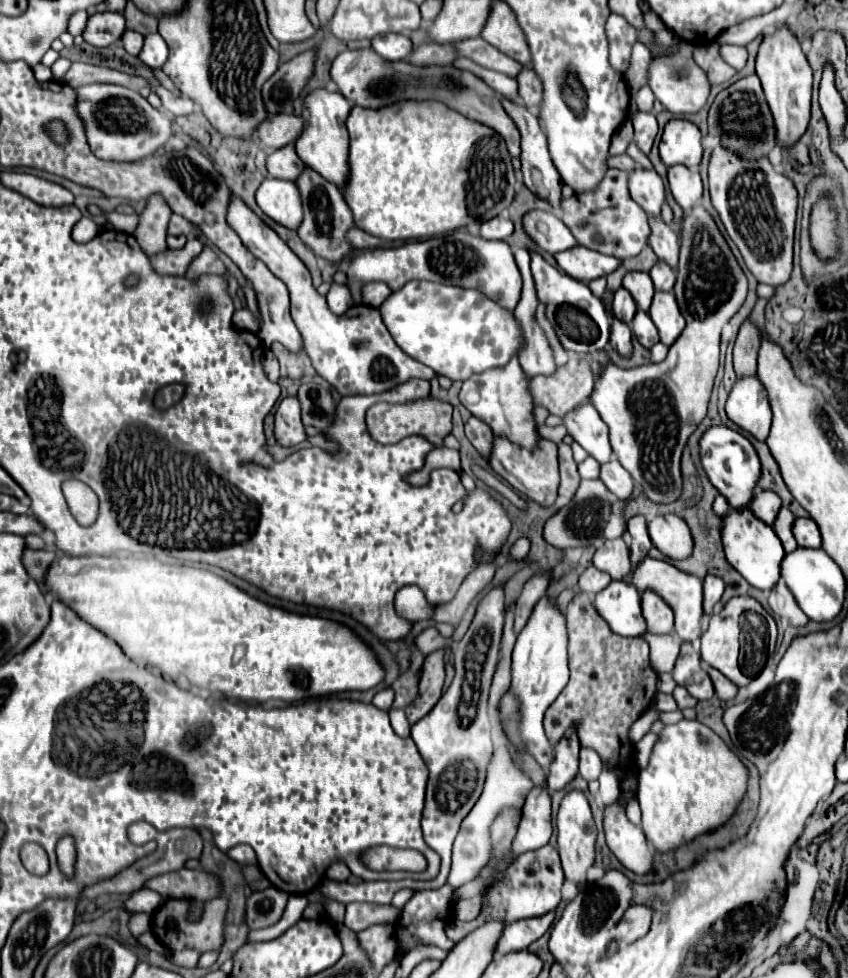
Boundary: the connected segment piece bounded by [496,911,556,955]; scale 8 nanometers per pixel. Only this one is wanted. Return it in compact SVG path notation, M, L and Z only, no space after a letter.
M550 911L546 915L540 917L532 917L532 919L520 919L516 923L510 923L504 929L504 935L496 947L498 955L506 955L510 951L522 951L526 949L530 943L534 943L536 939L540 939L552 925L556 913Z

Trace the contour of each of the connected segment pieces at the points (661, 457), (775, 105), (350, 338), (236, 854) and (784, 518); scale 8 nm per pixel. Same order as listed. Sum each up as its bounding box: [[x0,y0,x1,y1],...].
[[582,205,748,505],[756,25,812,149],[226,193,436,395],[228,845,258,865],[772,507,798,553]]

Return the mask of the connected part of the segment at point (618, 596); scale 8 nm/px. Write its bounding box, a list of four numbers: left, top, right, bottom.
[594,581,646,637]

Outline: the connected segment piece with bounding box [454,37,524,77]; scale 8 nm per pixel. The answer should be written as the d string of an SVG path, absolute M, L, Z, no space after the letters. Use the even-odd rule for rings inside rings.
M482 37L468 39L468 41L458 41L454 47L456 47L460 57L468 57L468 59L476 61L478 65L484 65L488 69L496 69L496 71L512 75L512 77L516 77L524 69L520 63L516 63L508 55L500 53L498 49L494 49Z

